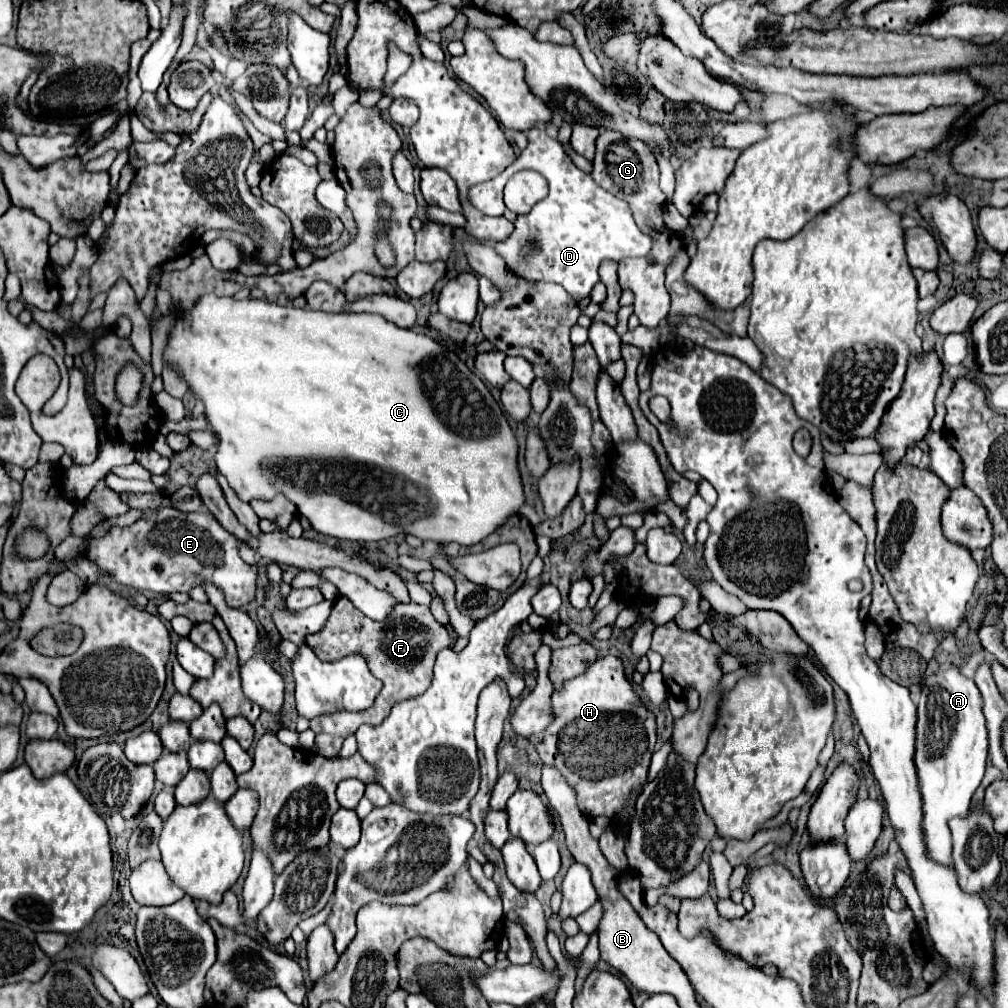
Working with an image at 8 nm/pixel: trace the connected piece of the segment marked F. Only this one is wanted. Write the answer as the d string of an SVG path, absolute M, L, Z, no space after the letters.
M337 597L327 625L315 635L309 635L307 645L315 651L315 655L321 661L335 661L345 655L359 653L367 659L369 671L383 683L381 693L377 695L375 703L369 709L357 711L357 713L337 711L333 715L323 715L311 721L317 753L329 759L341 751L343 741L349 735L353 735L359 725L363 723L379 725L389 715L395 703L413 699L421 695L423 691L427 691L427 687L431 685L435 655L439 649L445 649L451 645L451 637L447 635L445 627L435 621L435 617L431 615L431 609L425 605L399 603L385 621L373 621L367 615L363 615L347 597Z

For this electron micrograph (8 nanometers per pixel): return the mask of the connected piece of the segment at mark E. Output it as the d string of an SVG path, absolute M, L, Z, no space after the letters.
M121 493L121 499L129 507L143 511L141 521L135 521L129 527L111 527L103 537L85 537L87 549L85 557L93 561L101 573L107 573L117 583L131 587L135 591L153 591L153 593L189 593L193 587L203 583L213 583L225 595L229 607L243 607L255 599L257 591L257 565L249 565L239 557L237 539L229 535L211 513L183 513L171 507L171 499L157 493Z

